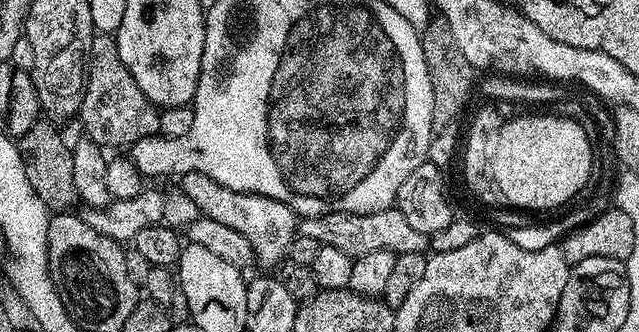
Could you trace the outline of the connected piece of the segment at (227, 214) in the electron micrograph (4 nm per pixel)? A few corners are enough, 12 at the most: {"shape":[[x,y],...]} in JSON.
{"shape":[[180,175],[200,213],[233,228],[265,266],[289,253],[287,204]]}

